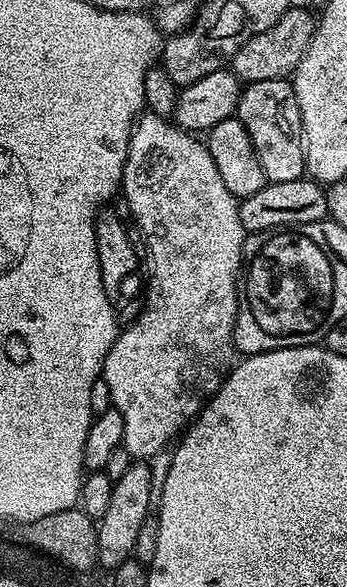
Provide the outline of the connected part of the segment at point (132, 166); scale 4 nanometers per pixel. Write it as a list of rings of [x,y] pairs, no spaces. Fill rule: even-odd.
[[[145,112],[133,123],[133,131],[129,137],[127,160],[124,162],[124,176],[121,179],[121,194],[125,196],[131,213],[137,217],[137,224],[149,250],[151,272],[147,284],[147,294],[143,296],[143,308],[133,322],[128,323],[118,333],[116,340],[105,357],[101,366],[101,377],[105,379],[111,392],[112,409],[123,416],[123,445],[134,460],[153,460],[153,457],[182,433],[183,428],[201,413],[202,406],[213,397],[213,393],[221,387],[222,381],[237,360],[237,349],[233,342],[234,324],[237,322],[238,297],[242,256],[247,231],[239,218],[240,201],[225,187],[220,178],[219,168],[215,168],[215,160],[211,160],[208,145],[204,141],[196,142],[194,135],[188,130],[181,129],[172,121],[160,118],[157,112]]]

